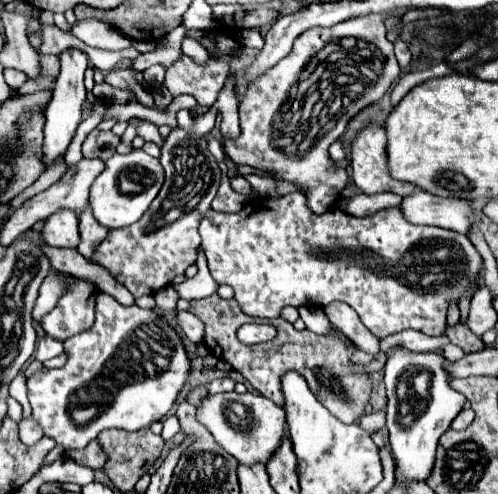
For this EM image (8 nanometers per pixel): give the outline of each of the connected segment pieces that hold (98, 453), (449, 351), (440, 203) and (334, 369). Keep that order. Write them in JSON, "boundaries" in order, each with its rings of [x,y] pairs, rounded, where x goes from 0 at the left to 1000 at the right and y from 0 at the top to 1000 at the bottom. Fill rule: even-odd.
{"boundaries":[[[[185,893],[185,901],[177,901],[177,905],[169,905],[165,913],[153,913],[153,917],[133,913],[133,925],[153,925],[153,933],[185,933],[189,945],[197,945],[197,949],[205,949],[209,933],[217,933],[217,921],[201,909],[197,893]]],[[[892,698],[892,702],[884,702],[884,706],[876,706],[871,715],[884,715],[892,727],[900,727],[900,731],[916,731],[916,727],[928,727],[932,723],[932,711],[924,706],[924,702],[916,702],[916,698]]],[[[835,387],[803,407],[799,423],[827,455],[876,455],[940,476],[956,423],[932,403],[892,403],[855,387]]],[[[434,593],[406,605],[406,609],[386,609],[386,634],[398,638],[414,654],[414,682],[410,694],[426,711],[430,723],[462,735],[474,751],[490,759],[490,767],[530,804],[546,808],[554,820],[570,820],[570,800],[566,800],[566,763],[578,751],[598,751],[618,779],[627,783],[627,796],[635,808],[663,828],[663,836],[683,848],[687,856],[719,856],[723,844],[731,840],[735,816],[747,796],[747,767],[735,755],[707,755],[703,743],[703,723],[707,706],[715,702],[699,682],[691,678],[635,678],[618,666],[594,670],[586,654],[574,646],[558,642],[550,650],[534,650],[522,642],[498,642],[482,617],[474,617],[470,605],[446,605]],[[490,654],[542,654],[558,666],[554,686],[522,698],[490,698],[478,690],[474,670]]]]}

